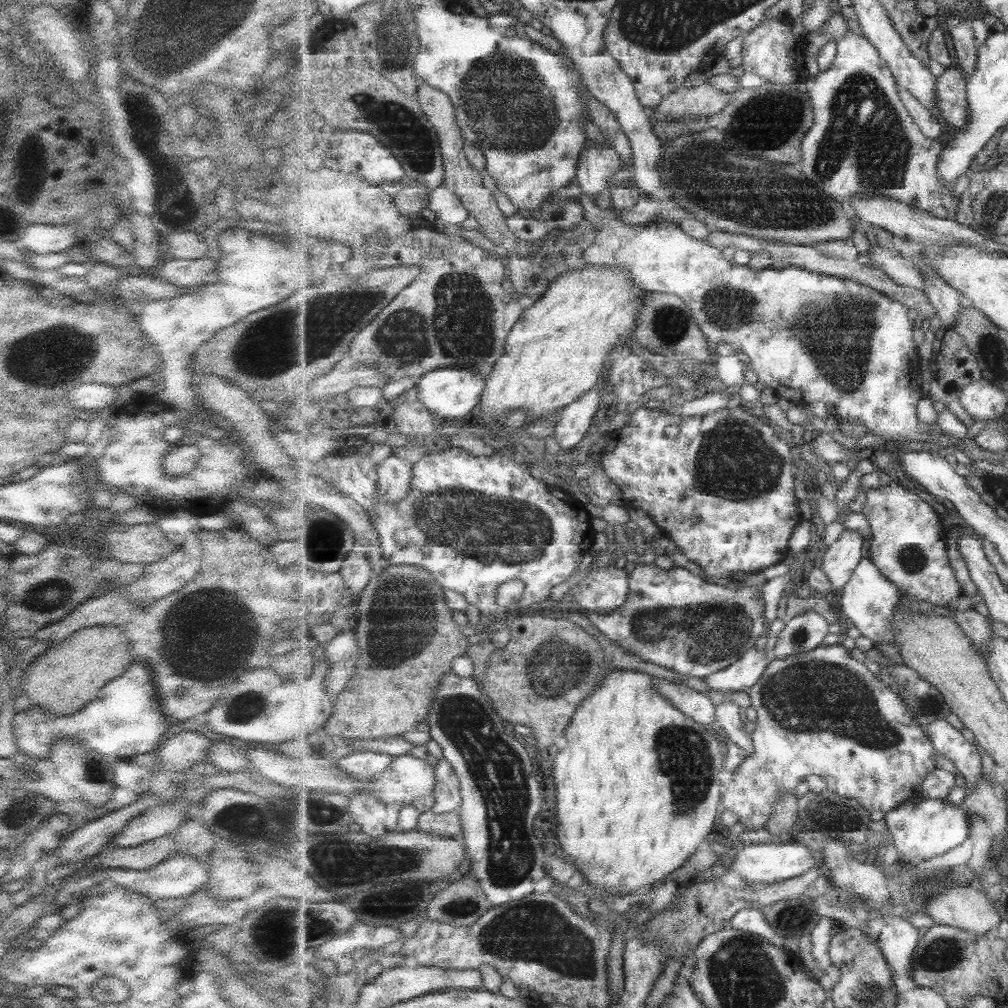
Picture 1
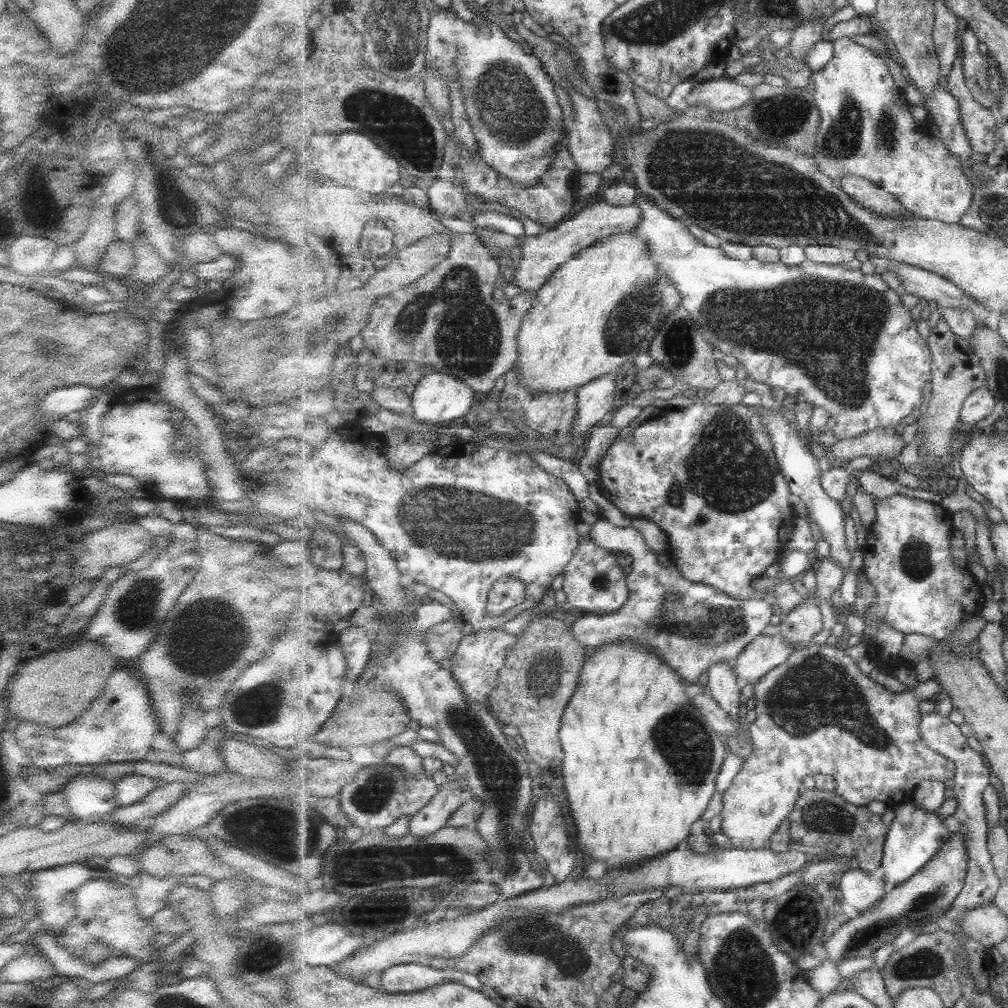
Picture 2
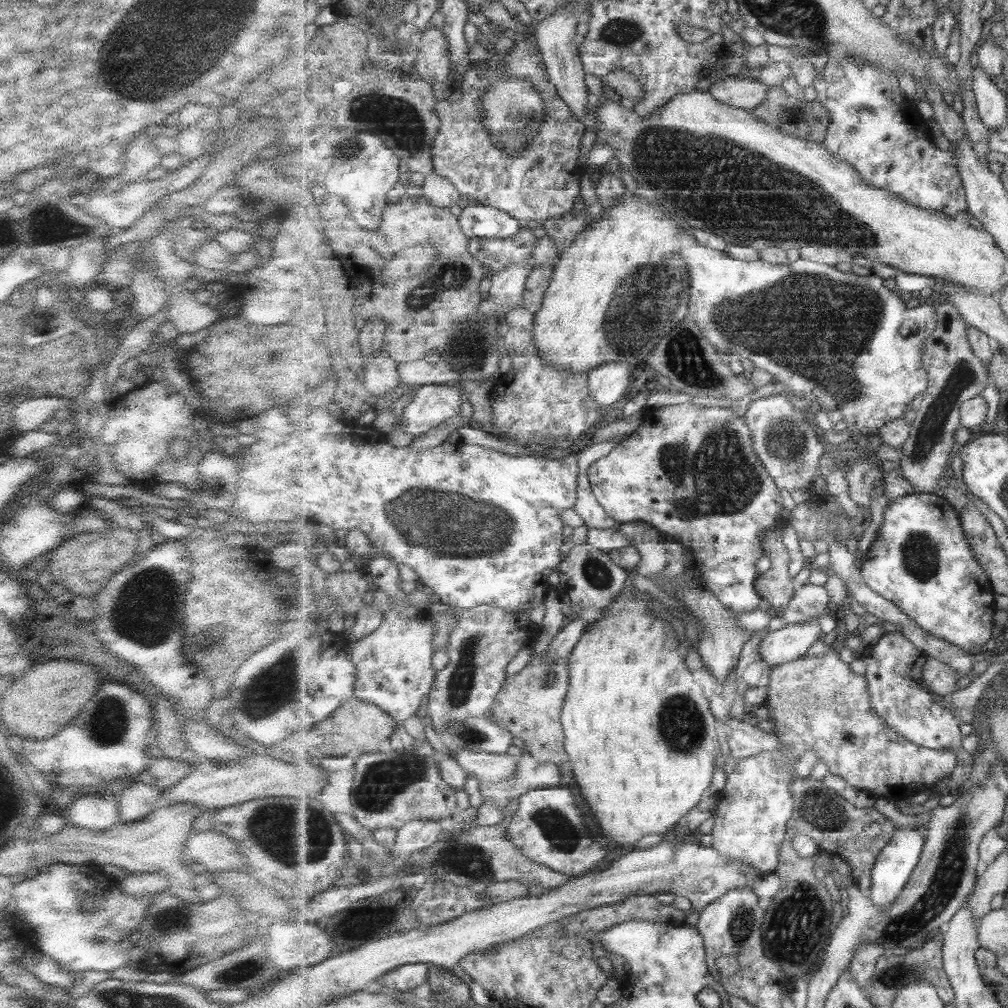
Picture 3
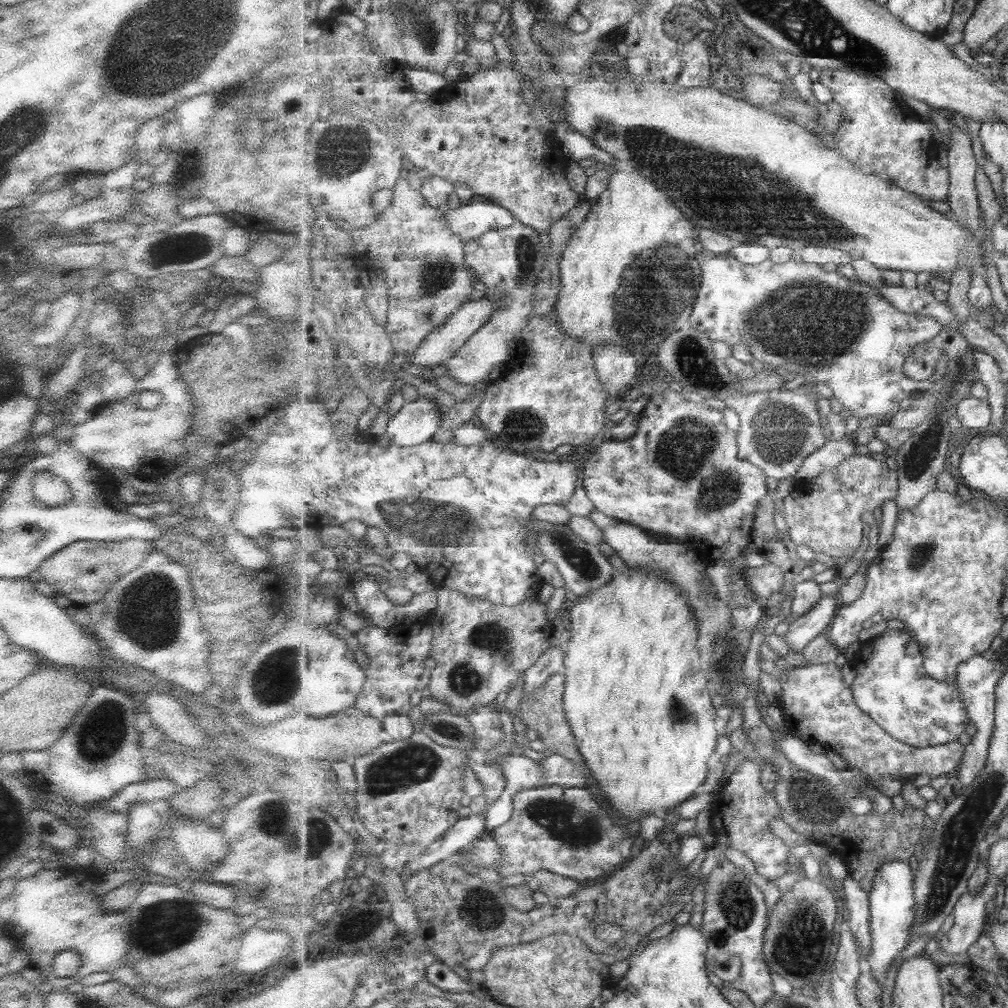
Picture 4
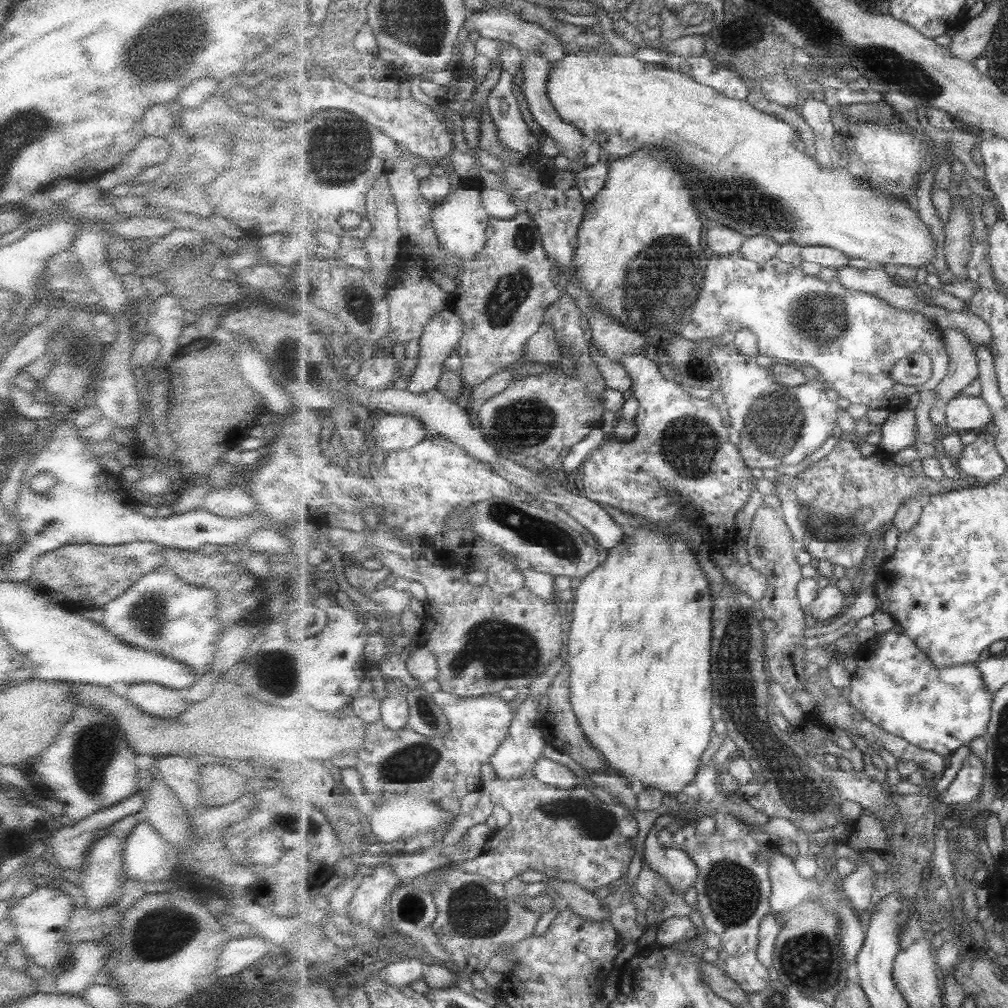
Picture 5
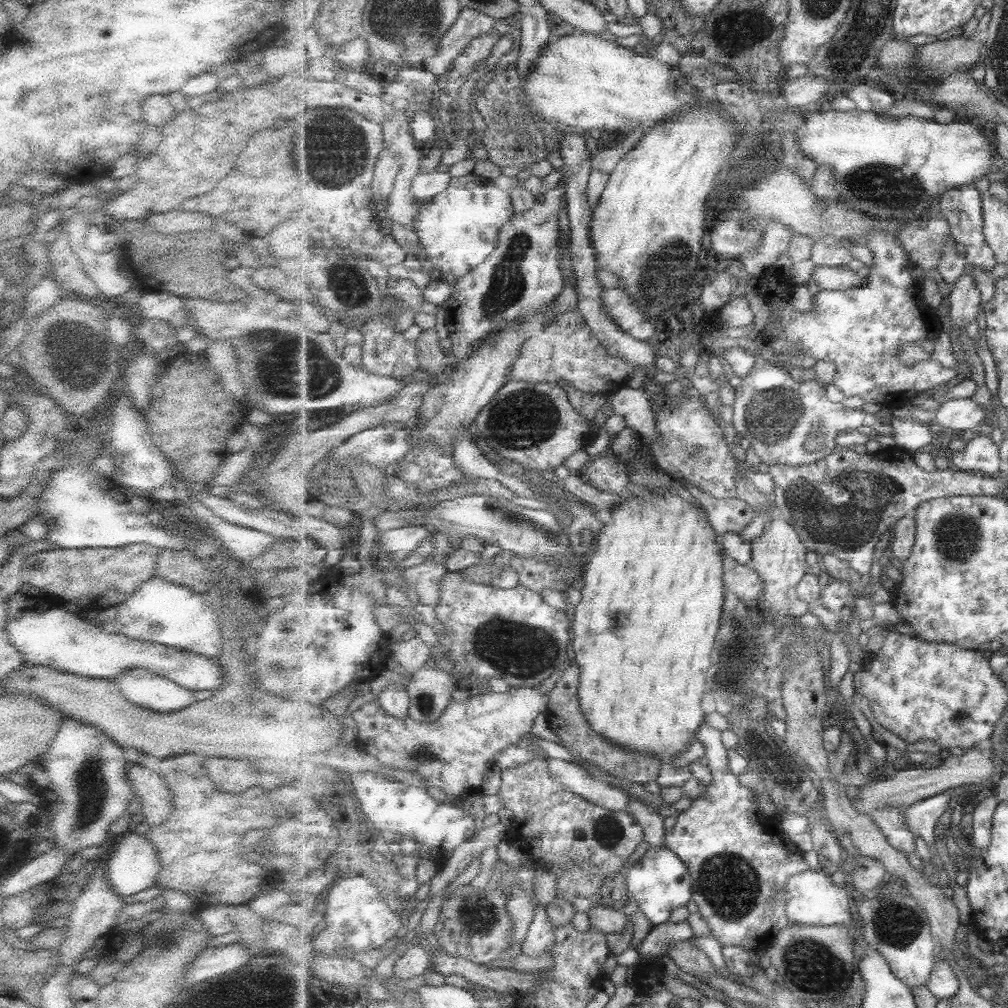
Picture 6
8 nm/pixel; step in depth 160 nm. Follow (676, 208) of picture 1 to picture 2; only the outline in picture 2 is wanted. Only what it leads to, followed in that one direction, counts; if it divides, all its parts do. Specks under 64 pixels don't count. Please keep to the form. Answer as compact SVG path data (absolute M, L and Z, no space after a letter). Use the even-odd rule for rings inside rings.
M592 202L568 219L563 220L554 229L542 230L535 236L519 236L518 246L521 248L521 261L515 264L515 273L509 283L521 288L523 293L531 290L538 291L555 271L582 250L591 248L594 244L599 244L600 240L614 234L636 230L636 227L641 224L642 216L643 211L635 205L617 207L607 202L595 204Z

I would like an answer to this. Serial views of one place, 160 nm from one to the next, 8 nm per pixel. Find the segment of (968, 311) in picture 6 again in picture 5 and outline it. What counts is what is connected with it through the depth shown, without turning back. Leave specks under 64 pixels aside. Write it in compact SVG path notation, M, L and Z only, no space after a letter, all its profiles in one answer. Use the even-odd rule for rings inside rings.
M956 328L944 329L943 336L950 356L950 368L937 388L939 400L936 407L942 408L959 397L961 390L965 390L965 386L969 386L980 373L976 349L966 332Z

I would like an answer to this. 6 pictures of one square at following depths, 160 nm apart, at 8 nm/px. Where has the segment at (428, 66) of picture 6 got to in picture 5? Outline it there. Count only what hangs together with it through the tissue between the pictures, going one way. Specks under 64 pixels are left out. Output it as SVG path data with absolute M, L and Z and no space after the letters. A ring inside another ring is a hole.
M487 8L477 12L469 12L468 19L465 22L465 28L463 29L464 35L472 30L477 30L483 38L489 38L493 40L499 40L502 42L509 42L515 46L523 56L529 52L543 53L543 57L547 57L547 61L550 64L555 64L557 61L561 61L568 56L568 52L560 41L560 38L550 30L542 27L540 24L526 21L517 15L512 13L506 8Z

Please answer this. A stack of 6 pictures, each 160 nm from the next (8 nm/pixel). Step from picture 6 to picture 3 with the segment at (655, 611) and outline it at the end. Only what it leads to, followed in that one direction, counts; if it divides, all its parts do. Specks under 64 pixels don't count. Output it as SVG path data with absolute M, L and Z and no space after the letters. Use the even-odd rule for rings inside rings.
M633 591L624 593L611 605L601 612L600 619L592 621L587 632L576 644L570 654L570 691L566 696L566 703L562 710L562 725L566 735L566 751L570 757L569 764L572 767L574 779L578 788L587 801L587 806L591 812L595 813L595 820L599 823L601 836L606 836L612 842L612 846L617 848L635 848L635 844L649 834L657 834L665 838L667 832L671 832L683 816L687 816L703 798L705 790L709 790L714 779L715 768L717 768L717 756L721 754L721 746L717 740L717 718L709 710L709 700L703 692L703 688L695 684L691 670L685 664L684 648L681 642L677 641L677 635L673 627L665 620L657 619L650 614L647 608L647 601L641 597L644 592Z

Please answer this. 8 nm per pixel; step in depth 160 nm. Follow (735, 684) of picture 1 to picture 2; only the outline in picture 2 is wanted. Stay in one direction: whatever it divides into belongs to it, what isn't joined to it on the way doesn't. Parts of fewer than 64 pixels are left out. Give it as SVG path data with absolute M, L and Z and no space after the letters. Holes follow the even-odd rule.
M775 630L759 635L734 664L738 683L741 686L759 683L773 667L784 663L793 651L795 646Z

